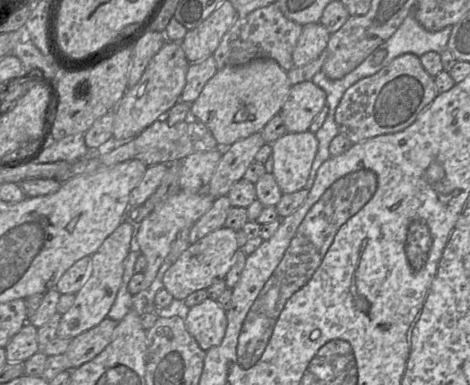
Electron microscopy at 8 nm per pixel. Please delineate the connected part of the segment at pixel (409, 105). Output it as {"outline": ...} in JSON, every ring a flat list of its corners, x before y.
{"outline":[[411,53,401,55,379,72,357,81,345,91,335,112,338,131,353,144,402,131,417,119,437,95,434,78,423,68,419,57]]}

